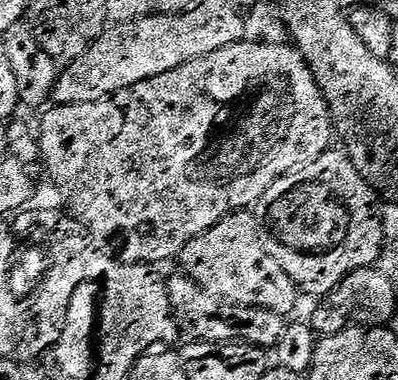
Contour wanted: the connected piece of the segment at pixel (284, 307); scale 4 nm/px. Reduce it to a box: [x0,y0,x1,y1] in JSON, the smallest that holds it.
[181,212,299,316]

